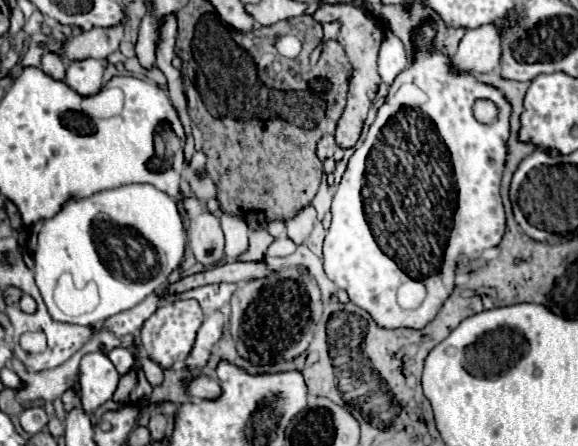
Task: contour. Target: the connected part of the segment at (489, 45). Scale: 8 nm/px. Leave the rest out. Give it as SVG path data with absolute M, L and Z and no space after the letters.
M488 24L476 30L468 30L458 44L454 56L450 56L450 66L458 72L484 74L496 70L500 62L500 36L498 26Z

